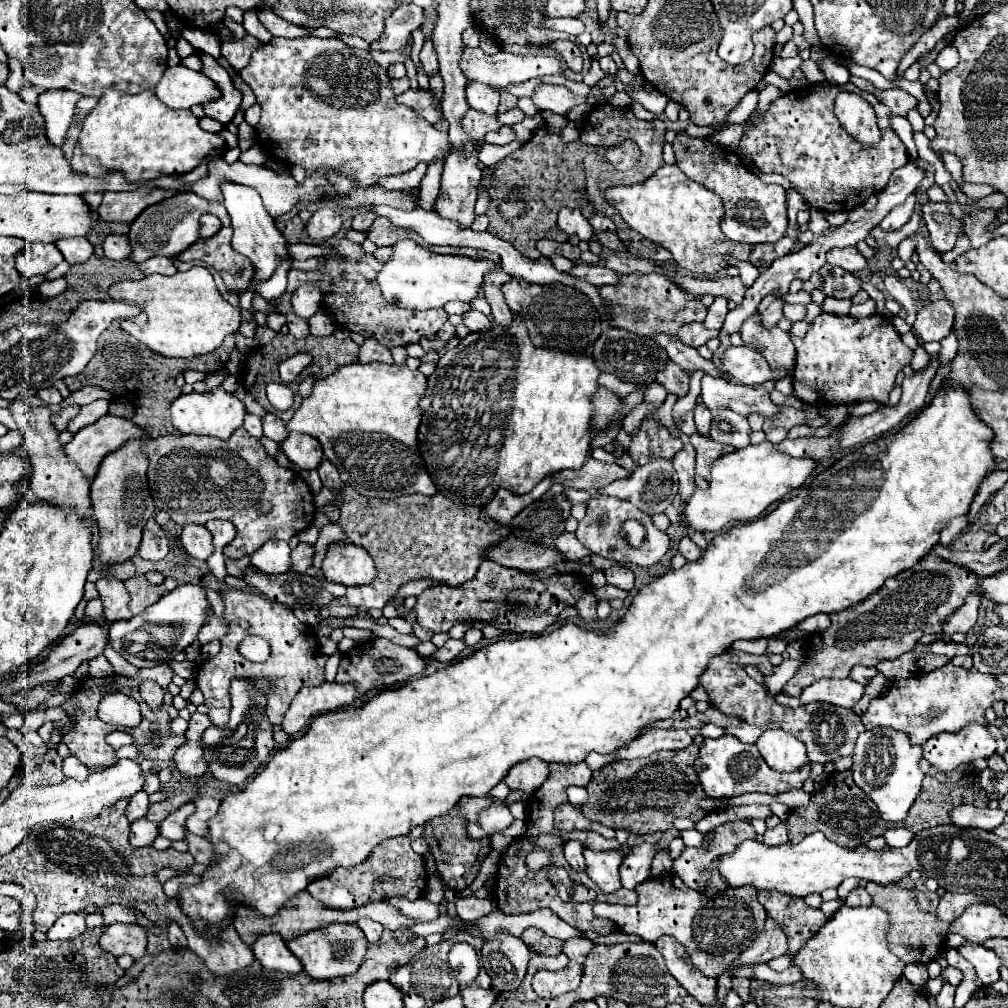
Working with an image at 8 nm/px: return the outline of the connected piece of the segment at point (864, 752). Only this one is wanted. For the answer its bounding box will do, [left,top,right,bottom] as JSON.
[852,728,924,822]

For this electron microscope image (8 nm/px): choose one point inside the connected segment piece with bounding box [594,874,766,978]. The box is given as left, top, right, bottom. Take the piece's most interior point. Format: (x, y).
(713, 929)

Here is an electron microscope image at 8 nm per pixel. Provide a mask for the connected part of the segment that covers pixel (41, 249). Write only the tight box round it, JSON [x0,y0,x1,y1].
[18,242,64,280]

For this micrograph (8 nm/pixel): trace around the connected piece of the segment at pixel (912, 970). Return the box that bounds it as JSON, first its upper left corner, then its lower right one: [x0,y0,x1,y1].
[903,963,929,991]

